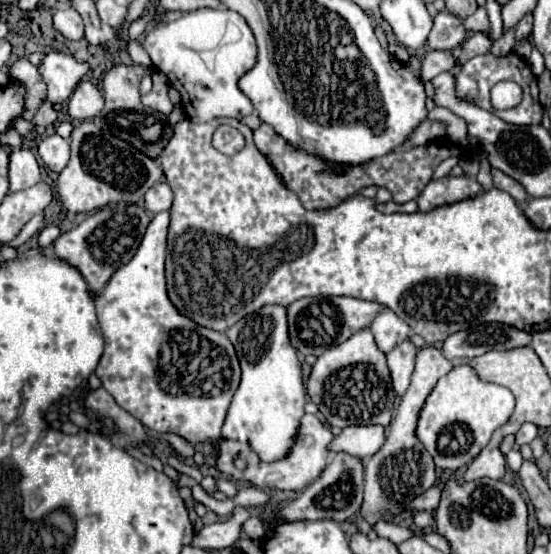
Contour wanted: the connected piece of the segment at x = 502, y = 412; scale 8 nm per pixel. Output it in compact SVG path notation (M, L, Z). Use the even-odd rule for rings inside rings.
M459 363L445 377L439 379L431 395L425 399L419 411L415 435L423 443L427 453L433 457L433 463L439 469L457 471L467 467L481 453L481 449L489 443L493 431L503 423L507 423L513 409L515 397L507 387L485 383L475 375L475 371L467 363ZM455 427L463 429L457 447L453 445L453 441L457 439Z

